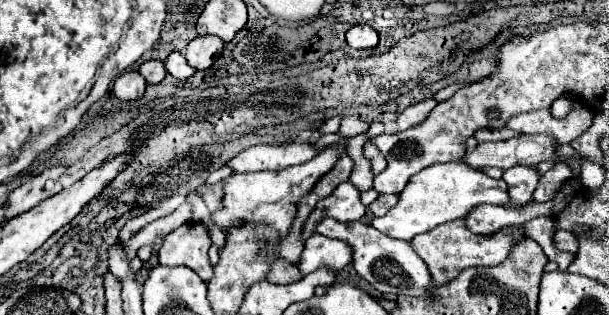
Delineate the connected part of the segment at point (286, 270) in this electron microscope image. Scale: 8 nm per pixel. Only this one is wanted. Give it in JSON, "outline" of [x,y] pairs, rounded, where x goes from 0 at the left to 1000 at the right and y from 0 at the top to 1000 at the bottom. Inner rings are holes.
{"outline":[[[455,822],[448,835],[448,854],[442,867],[442,892],[445,898],[458,898],[458,905],[471,905],[478,892],[488,892],[491,886],[491,860],[484,854],[484,841],[471,841],[465,835],[461,822]]]}

